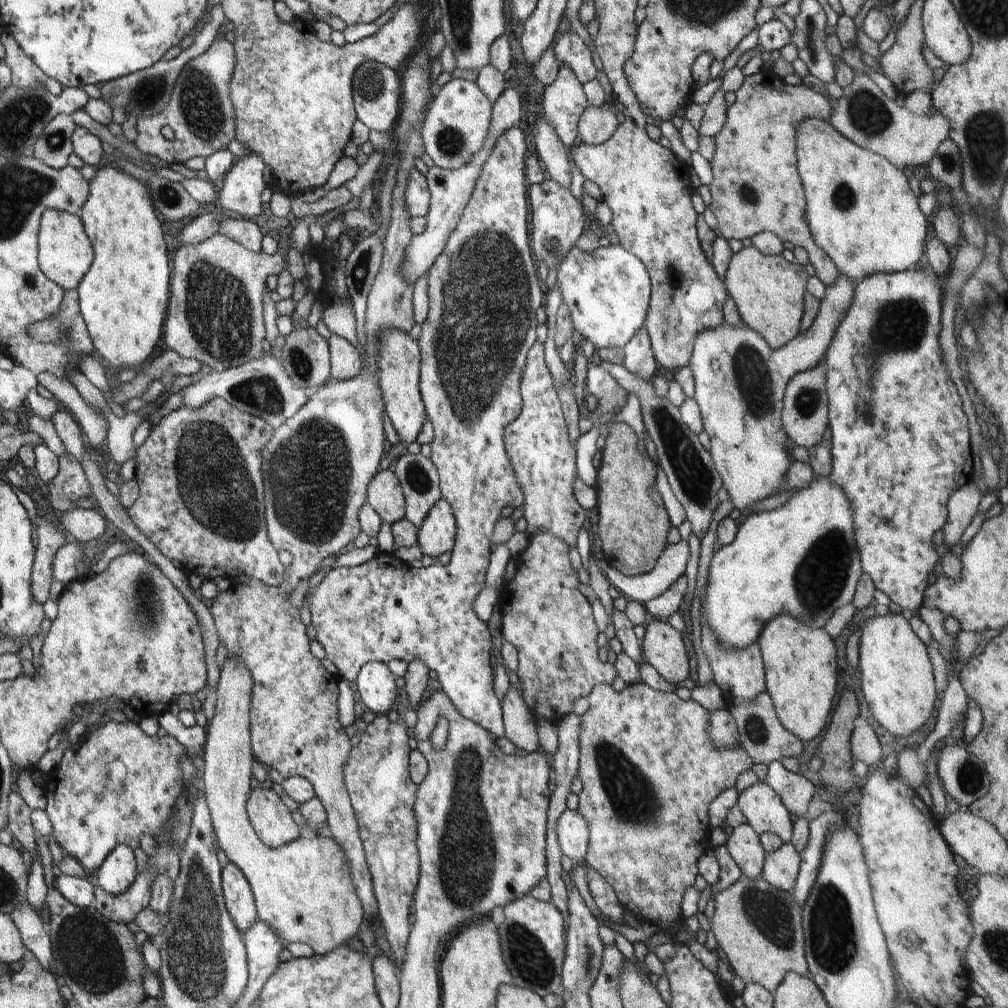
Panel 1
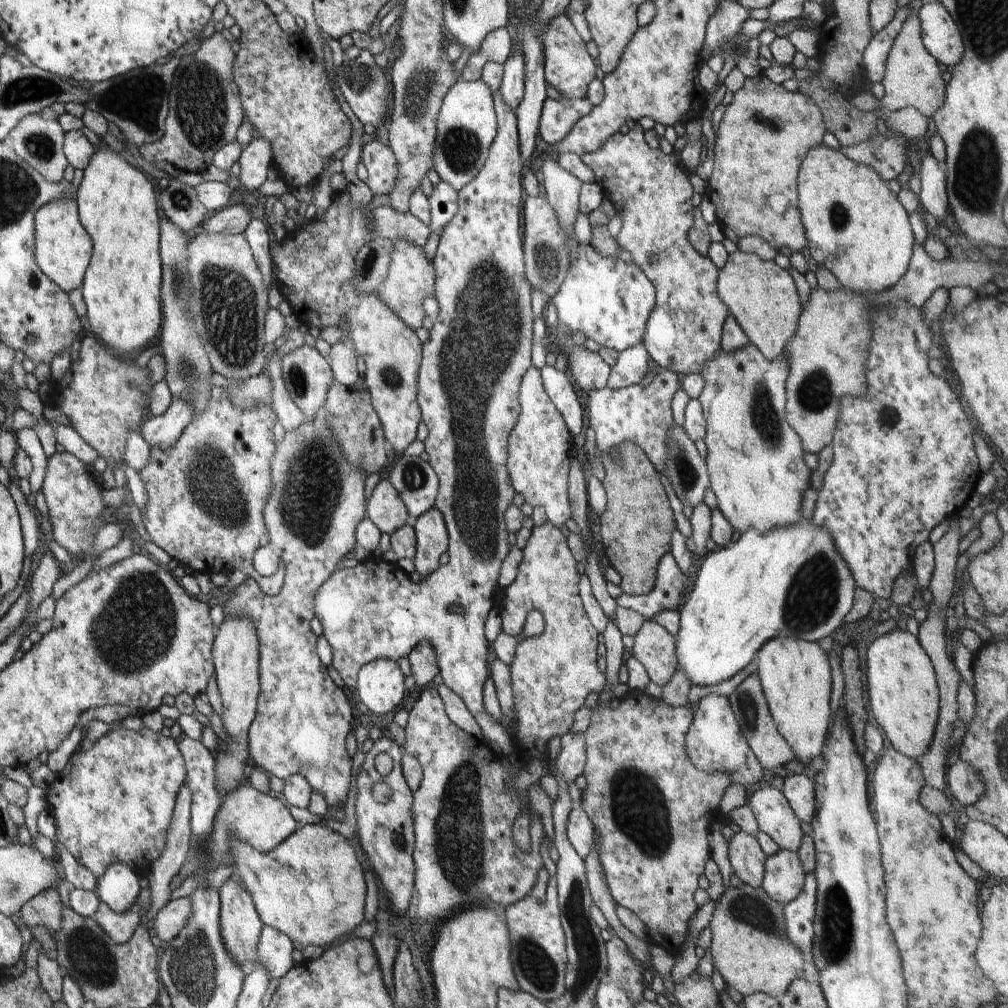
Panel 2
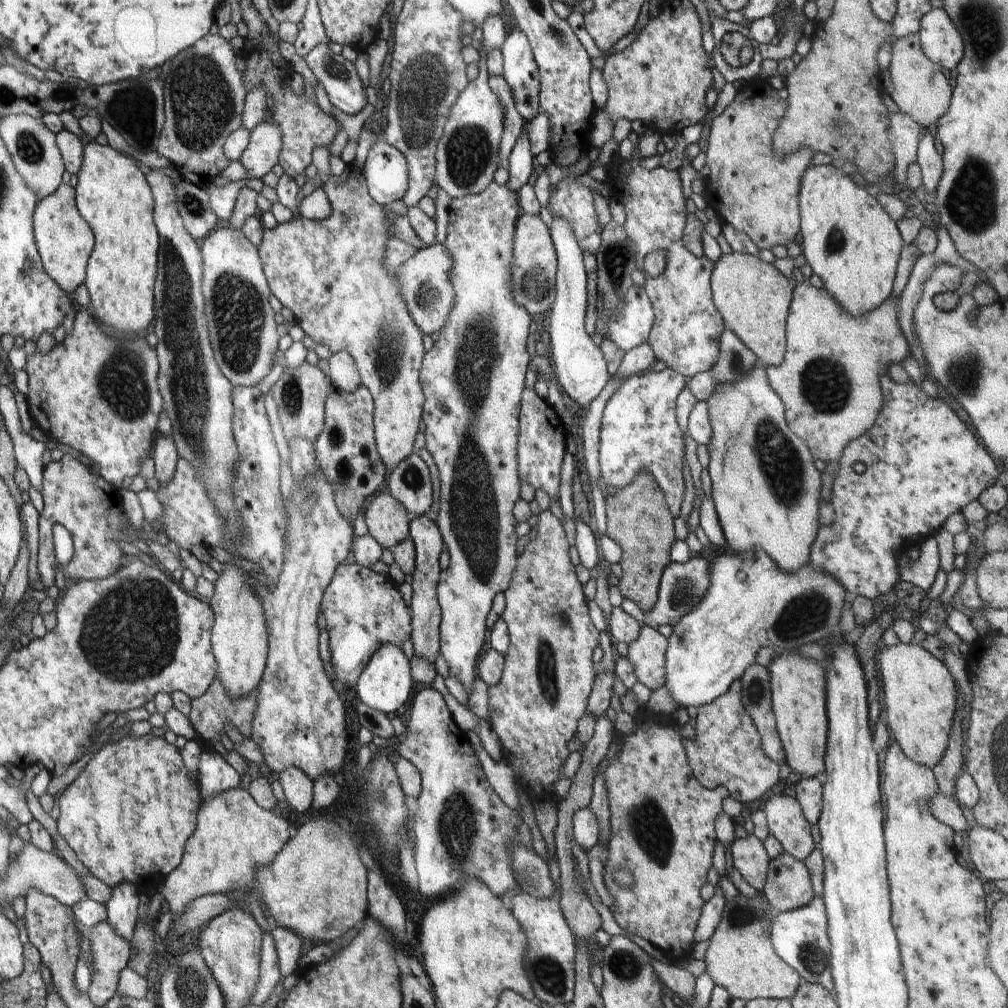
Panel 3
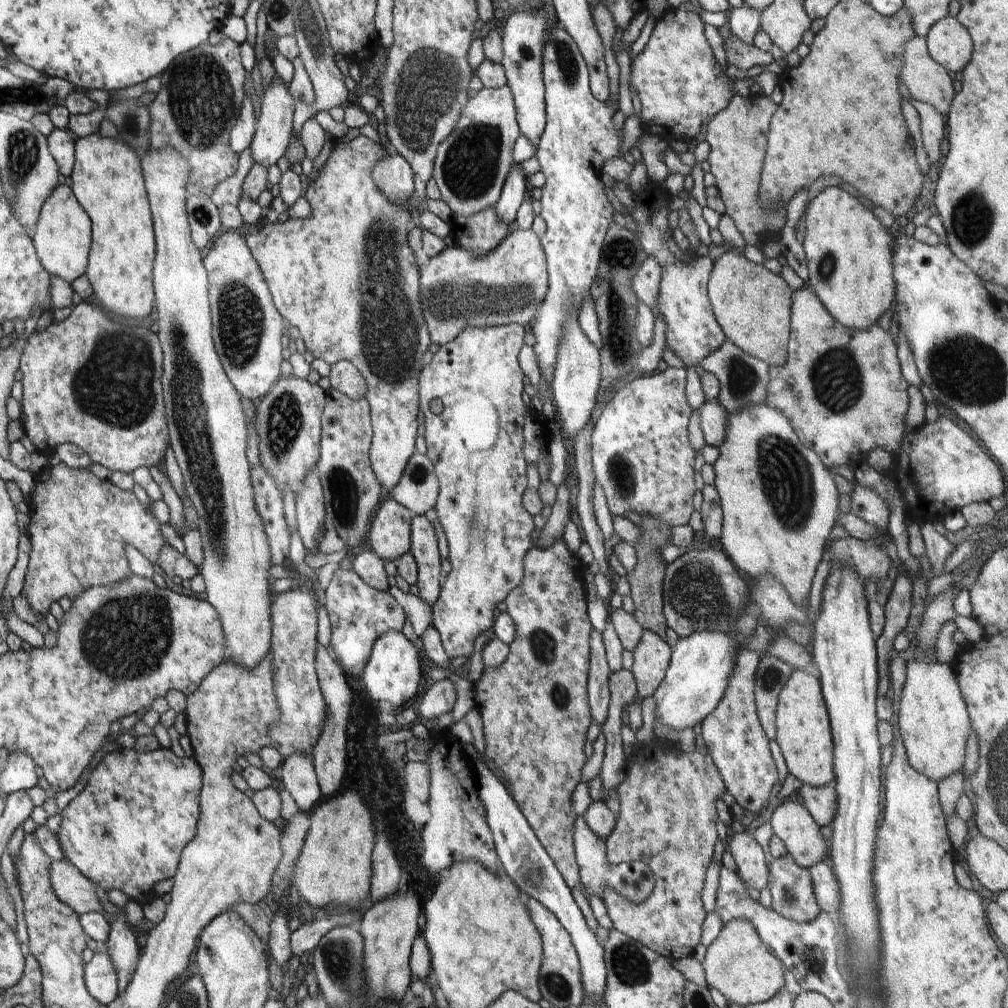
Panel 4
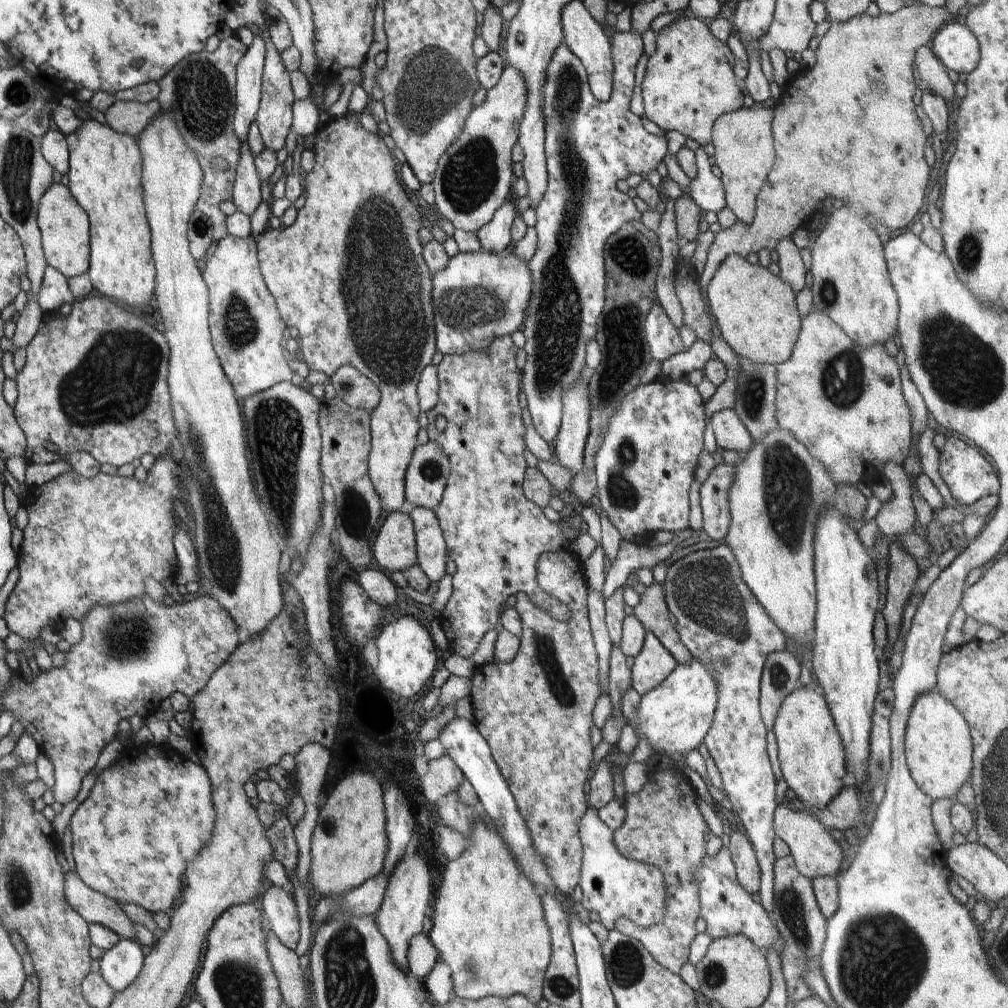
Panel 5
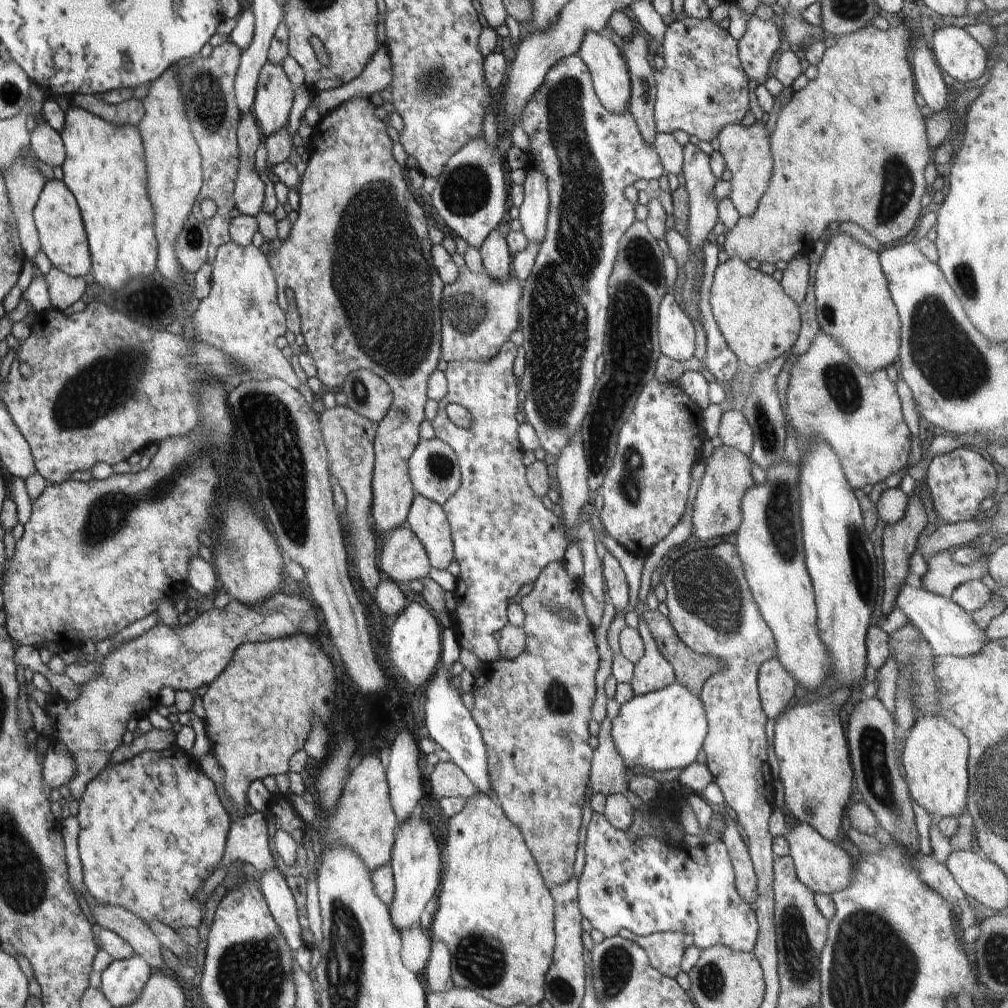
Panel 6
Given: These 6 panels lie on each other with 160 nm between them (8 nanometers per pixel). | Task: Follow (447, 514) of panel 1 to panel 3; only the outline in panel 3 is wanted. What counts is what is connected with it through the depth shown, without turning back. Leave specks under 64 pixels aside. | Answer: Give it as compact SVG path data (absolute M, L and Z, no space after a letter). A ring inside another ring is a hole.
M424 514L411 516L409 525L409 538L415 547L415 568L412 574L412 624L410 626L414 654L424 658L424 662L430 662L430 666L435 666L437 657L440 655L439 627L441 624L441 609L437 598L437 587L440 579L439 559L442 554L444 542L440 535L440 530L436 522L430 520Z

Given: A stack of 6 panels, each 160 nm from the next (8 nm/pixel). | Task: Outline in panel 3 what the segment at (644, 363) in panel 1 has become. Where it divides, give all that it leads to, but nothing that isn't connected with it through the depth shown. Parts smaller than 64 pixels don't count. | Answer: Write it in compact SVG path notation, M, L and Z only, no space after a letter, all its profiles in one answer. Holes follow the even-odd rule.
M613 375L608 380L608 384L604 386L604 390L588 406L588 412L586 412L586 418L584 418L584 423L582 424L582 446L584 447L584 464L586 465L586 470L588 470L590 486L603 487L599 465L599 438L602 416L608 400L626 380L628 380L626 376L624 378L616 378Z

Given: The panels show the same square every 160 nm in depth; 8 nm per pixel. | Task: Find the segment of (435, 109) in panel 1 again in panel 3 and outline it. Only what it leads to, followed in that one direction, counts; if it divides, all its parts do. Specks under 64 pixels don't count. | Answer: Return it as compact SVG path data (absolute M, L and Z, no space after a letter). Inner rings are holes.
M482 43L479 47L479 76L476 80L468 82L468 85L460 95L452 108L450 108L450 116L448 122L443 129L443 134L438 140L435 151L435 184L441 190L444 190L451 199L460 199L468 194L480 194L484 192L484 188L492 182L494 173L499 169L498 152L502 130L504 125L504 110L500 100L496 98L494 92L488 85L489 74L486 70L487 54L482 51Z

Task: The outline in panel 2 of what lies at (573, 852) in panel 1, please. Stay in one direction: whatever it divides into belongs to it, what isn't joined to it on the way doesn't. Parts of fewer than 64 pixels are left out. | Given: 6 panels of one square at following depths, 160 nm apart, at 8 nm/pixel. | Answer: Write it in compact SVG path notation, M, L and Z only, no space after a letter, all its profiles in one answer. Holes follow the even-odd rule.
M572 809L567 822L567 837L574 850L585 859L594 843L594 826L584 809Z

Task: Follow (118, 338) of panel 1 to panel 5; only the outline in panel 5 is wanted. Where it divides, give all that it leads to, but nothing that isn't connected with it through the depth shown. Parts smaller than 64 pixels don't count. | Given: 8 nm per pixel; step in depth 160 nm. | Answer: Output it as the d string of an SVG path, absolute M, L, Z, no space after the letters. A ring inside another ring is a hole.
M94 119L83 120L77 131L65 135L69 148L70 192L89 216L90 260L87 272L93 288L111 300L120 300L128 306L146 304L155 292L155 264L151 251L151 232L143 201L143 158L137 138L121 135L108 125Z

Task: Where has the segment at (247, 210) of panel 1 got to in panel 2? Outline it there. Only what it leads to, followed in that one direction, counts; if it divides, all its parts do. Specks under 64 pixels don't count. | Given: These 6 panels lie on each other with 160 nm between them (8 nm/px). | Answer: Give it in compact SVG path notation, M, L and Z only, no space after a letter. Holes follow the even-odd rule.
M255 136L244 148L240 162L241 173L239 175L238 197L247 190L259 190L264 184L268 168L273 165L271 146L268 139Z

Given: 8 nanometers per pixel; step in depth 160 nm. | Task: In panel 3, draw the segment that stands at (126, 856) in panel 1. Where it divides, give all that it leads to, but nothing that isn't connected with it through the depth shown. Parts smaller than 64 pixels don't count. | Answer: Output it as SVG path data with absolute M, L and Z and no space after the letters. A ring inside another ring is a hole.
M122 882L114 886L110 900L104 904L107 922L116 934L124 936L124 940L132 941L132 934L138 923L140 904L140 893L132 882Z

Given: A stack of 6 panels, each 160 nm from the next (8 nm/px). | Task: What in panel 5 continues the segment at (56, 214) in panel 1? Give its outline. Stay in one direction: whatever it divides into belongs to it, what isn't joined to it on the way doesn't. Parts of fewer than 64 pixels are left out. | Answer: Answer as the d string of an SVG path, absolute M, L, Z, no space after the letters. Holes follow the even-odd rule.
M52 183L42 195L37 210L37 225L41 232L43 253L48 266L56 268L66 278L87 274L90 260L89 216L62 183Z

